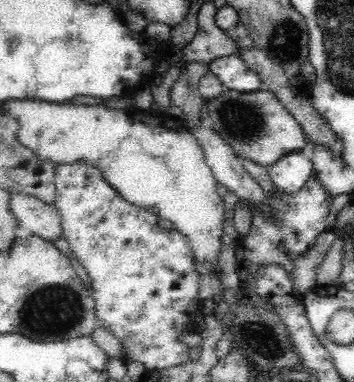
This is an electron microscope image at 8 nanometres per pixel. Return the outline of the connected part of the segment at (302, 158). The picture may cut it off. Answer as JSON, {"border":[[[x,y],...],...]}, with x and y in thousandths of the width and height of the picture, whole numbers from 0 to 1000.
{"border":[[[867,398],[814,401],[777,432],[757,437],[760,469],[797,508],[847,503],[881,458],[884,427]]]}

